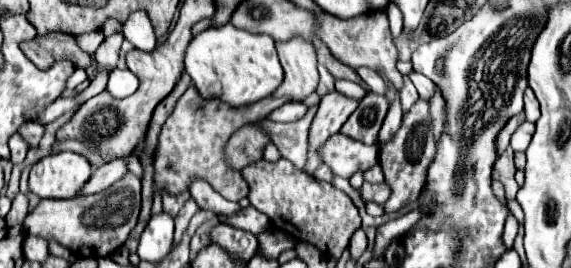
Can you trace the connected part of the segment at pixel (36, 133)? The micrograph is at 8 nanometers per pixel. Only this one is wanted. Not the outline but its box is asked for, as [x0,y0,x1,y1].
[18,122,44,148]

